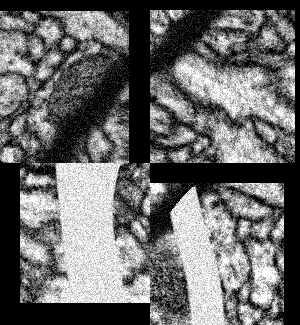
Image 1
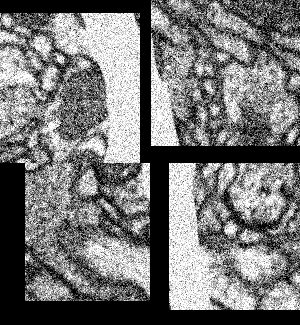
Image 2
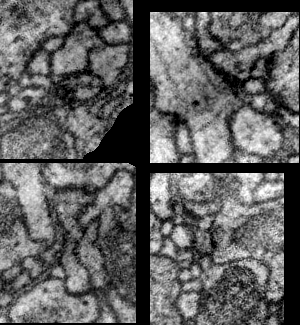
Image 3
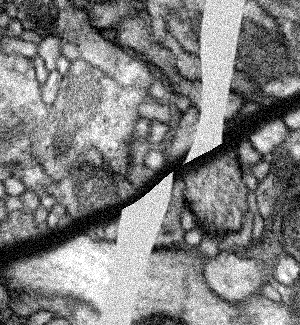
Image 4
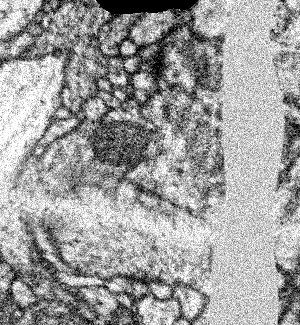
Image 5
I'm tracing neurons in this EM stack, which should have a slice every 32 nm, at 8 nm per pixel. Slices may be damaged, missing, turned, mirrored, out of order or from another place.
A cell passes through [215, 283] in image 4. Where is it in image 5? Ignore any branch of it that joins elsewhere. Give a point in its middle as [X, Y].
[9, 236]

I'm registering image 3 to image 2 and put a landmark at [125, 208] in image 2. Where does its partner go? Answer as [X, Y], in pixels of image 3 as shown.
[215, 24]

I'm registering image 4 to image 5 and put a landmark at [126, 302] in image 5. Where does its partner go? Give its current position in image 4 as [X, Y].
[263, 168]

